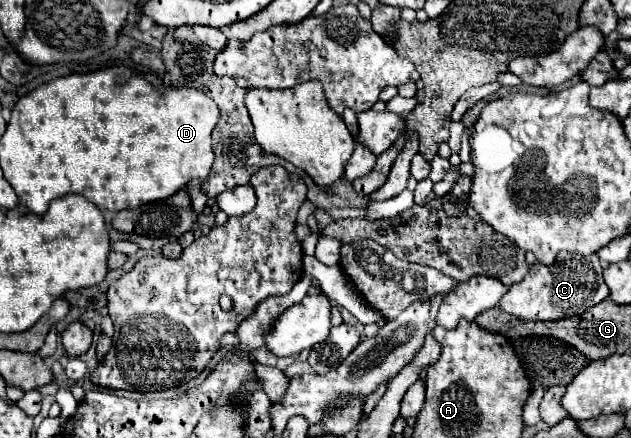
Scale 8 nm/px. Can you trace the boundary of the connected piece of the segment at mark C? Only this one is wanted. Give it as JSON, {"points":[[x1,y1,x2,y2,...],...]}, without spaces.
{"points":[[561,252,557,262,551,266,533,264,527,276,509,288,499,306,507,314,513,314,521,320,559,320,577,316,603,302,607,296,609,288,603,282,603,270,597,254,581,256,575,252]]}

